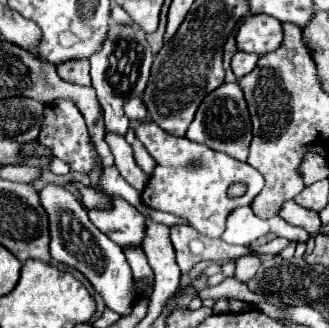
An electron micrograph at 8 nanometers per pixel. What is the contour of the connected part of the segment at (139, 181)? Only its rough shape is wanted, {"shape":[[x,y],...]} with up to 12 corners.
{"shape":[[105,132],[115,167],[131,187],[145,189],[149,177],[137,167],[123,136]]}

